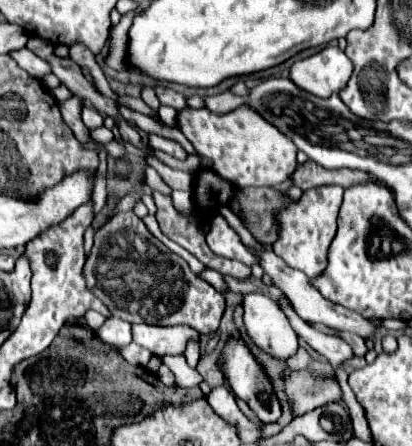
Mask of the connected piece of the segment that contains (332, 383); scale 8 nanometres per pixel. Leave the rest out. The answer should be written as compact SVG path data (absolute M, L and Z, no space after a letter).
M283 366L283 376L285 394L293 416L303 416L305 412L317 406L343 400L343 390L339 386L337 376L317 374L309 368L291 370L289 366Z

